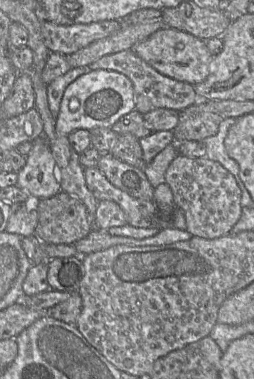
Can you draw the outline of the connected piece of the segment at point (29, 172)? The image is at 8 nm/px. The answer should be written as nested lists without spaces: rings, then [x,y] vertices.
[[[45,137],[34,140],[25,166],[18,172],[17,186],[34,200],[55,196],[61,191],[56,162]]]

